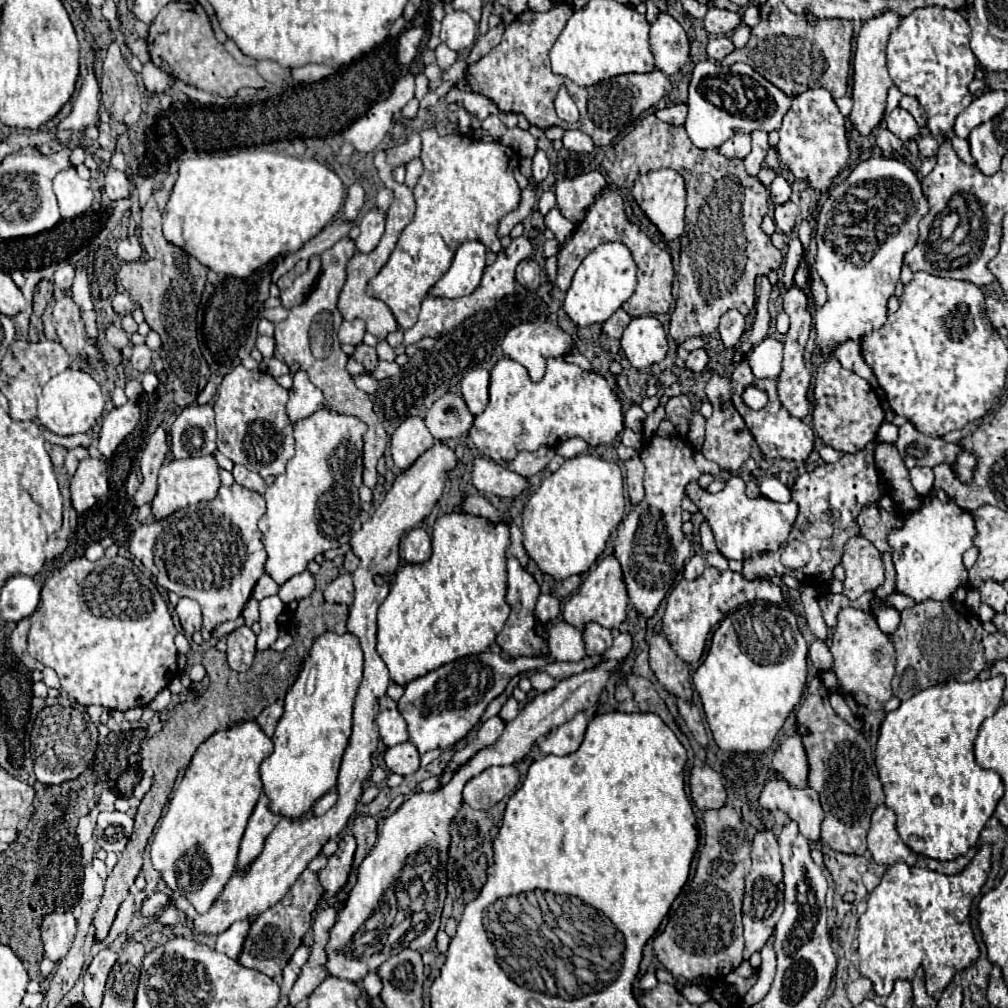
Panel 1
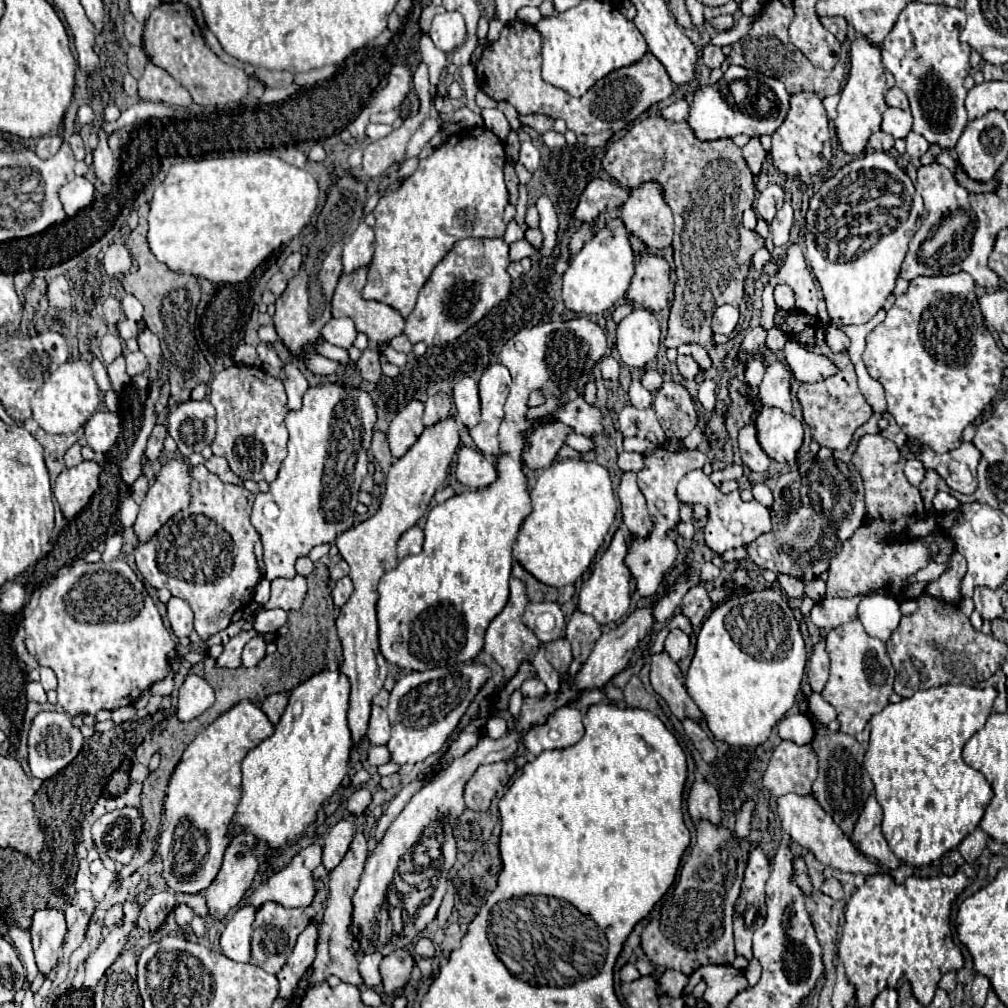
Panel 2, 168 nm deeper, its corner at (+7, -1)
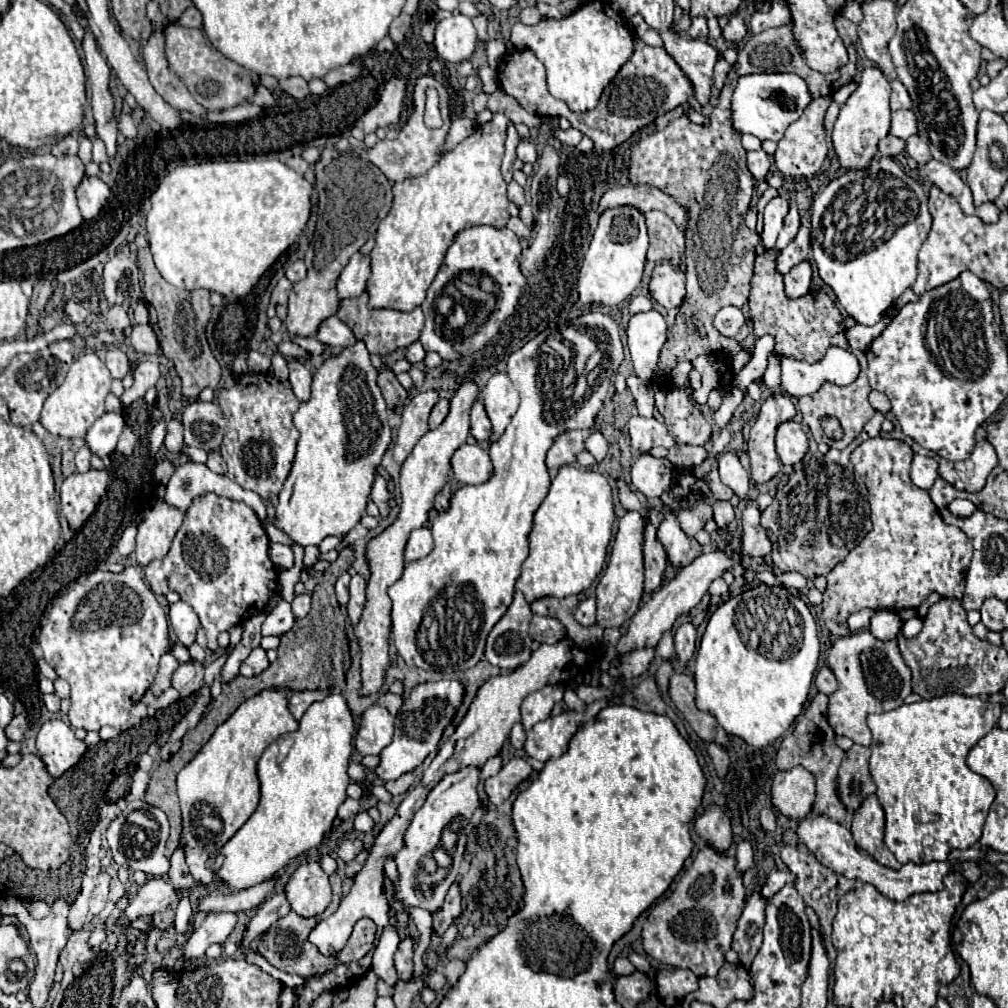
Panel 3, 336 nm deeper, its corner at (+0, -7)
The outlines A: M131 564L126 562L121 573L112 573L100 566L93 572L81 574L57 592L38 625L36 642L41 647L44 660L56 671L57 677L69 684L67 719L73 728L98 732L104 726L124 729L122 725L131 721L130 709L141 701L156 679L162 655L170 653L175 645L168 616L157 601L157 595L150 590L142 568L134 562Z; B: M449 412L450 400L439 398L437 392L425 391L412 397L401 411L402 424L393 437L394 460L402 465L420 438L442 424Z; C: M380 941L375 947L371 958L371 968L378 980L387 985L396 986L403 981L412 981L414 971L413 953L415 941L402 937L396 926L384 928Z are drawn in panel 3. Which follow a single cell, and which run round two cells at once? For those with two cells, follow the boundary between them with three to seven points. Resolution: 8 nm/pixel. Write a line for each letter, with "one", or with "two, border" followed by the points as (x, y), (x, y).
A: one
B: two, border (439, 398), (429, 413), (429, 429)
C: two, border (402, 937), (392, 960), (399, 982)

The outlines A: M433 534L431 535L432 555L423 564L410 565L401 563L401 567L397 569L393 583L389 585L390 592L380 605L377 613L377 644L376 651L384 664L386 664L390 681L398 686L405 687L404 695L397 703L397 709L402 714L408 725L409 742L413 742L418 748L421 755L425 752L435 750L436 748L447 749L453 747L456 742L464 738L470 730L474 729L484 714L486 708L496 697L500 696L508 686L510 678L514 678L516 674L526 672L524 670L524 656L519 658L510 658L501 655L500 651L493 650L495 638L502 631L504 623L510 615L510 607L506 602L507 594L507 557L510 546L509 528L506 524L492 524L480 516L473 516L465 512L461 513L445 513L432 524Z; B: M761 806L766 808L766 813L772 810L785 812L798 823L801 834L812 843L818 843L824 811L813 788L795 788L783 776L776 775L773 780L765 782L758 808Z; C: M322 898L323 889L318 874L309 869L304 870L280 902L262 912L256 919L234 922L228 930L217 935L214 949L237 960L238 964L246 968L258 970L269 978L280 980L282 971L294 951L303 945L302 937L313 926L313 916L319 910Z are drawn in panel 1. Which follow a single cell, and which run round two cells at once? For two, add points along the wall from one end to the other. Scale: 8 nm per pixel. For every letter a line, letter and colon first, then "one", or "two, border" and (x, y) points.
A: two, border (491, 648), (489, 647), (478, 653), (457, 657), (420, 677), (415, 677), (404, 686)
B: one
C: two, border (251, 921), (244, 940), (237, 959)

